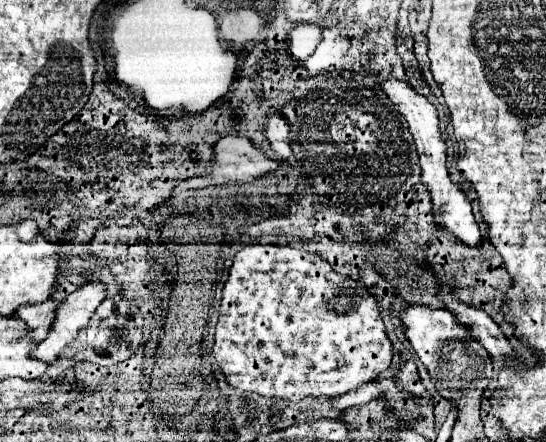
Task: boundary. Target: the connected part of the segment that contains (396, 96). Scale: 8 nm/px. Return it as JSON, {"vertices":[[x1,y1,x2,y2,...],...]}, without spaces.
{"vertices":[[388,78,384,82,384,92,392,100,392,104,398,108,398,112,406,118,410,134,416,142,418,154,420,154,420,168,422,168,422,182,432,194,432,208,438,212,442,226,452,232,456,238,460,238,468,246,478,246,480,244,480,230,472,214,470,200,466,194,450,180,448,170,446,170,446,144,440,138,440,128,438,128,438,110,420,94,416,94,414,88,410,88,406,82,398,82,396,78]]}

